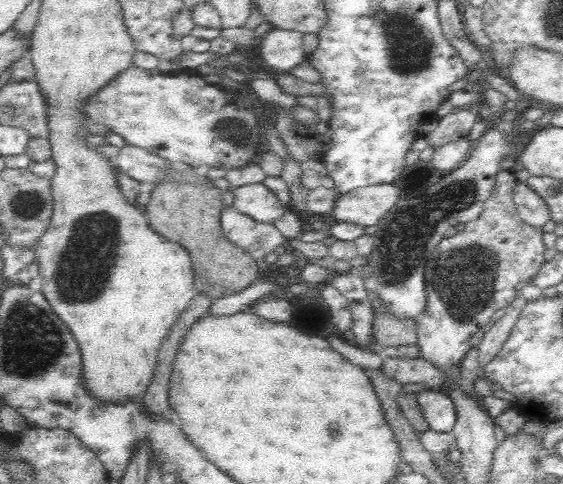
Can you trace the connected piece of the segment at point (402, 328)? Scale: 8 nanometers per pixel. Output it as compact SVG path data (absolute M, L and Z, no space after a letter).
M382 311L375 315L372 339L368 349L380 353L388 347L415 345L417 343L417 323L411 319L396 319L395 315Z

